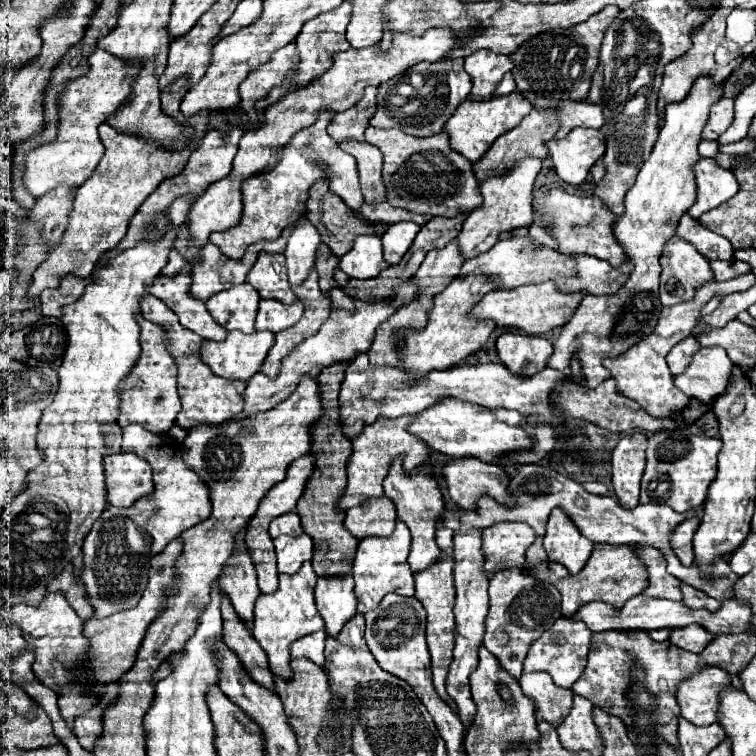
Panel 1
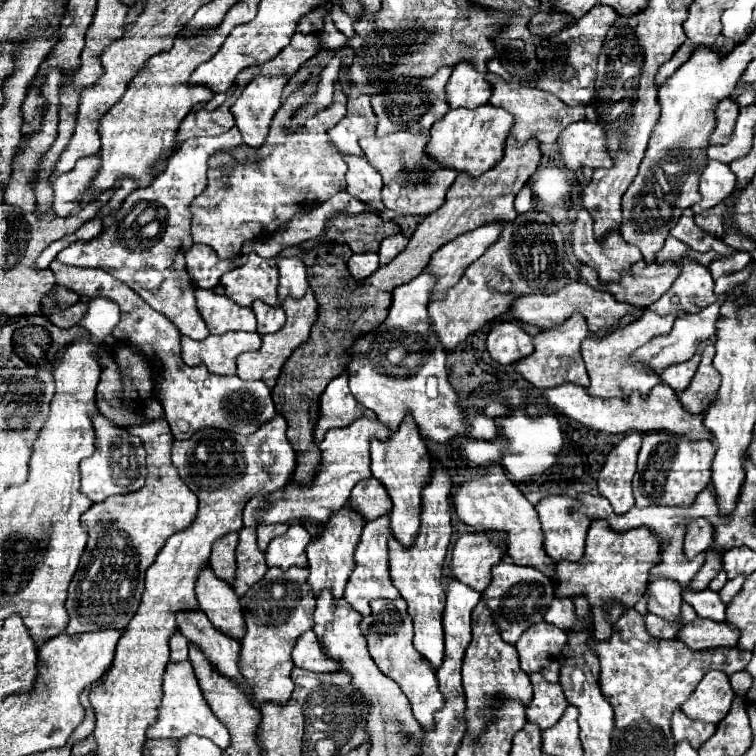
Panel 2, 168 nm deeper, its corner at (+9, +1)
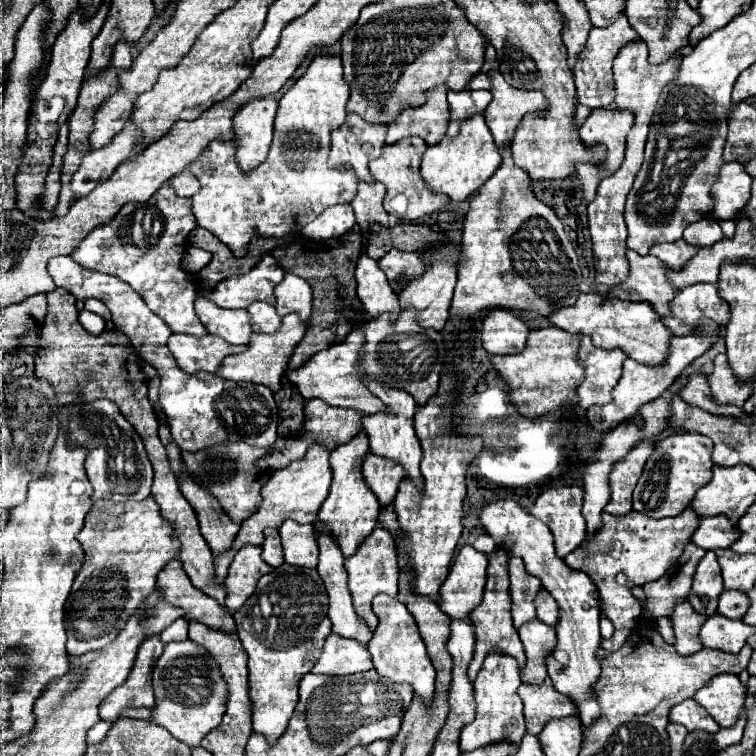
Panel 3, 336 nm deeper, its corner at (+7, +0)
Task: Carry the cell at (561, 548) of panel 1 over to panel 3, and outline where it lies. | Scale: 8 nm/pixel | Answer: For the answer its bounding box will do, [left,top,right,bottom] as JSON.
[531,487,587,559]

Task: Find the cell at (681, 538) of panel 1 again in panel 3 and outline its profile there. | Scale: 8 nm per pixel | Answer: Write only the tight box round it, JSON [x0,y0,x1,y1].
[691,515,739,551]

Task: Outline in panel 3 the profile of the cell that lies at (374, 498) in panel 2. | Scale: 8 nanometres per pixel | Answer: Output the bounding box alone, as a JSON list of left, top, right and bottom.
[361,453,401,507]

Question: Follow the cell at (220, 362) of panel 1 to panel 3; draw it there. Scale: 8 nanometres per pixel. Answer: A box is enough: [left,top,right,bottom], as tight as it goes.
[167,335,247,373]

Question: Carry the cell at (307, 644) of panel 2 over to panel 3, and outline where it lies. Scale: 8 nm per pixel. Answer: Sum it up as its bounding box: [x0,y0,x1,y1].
[311,633,371,675]

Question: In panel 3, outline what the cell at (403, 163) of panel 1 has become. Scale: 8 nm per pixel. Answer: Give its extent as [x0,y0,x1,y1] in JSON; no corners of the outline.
[369,135,453,221]

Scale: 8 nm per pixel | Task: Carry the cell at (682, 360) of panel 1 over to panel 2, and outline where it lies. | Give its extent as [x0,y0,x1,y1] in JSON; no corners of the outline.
[661,346,703,392]

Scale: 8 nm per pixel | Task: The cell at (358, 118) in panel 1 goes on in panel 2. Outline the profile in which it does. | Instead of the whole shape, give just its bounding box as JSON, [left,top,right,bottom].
[327,94,377,156]

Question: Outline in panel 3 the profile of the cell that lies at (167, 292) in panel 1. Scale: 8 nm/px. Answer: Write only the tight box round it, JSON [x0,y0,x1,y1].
[71,183,207,337]

